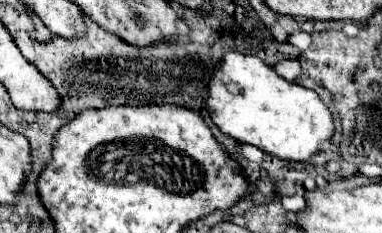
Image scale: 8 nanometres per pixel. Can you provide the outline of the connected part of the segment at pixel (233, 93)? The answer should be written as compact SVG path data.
M227 52L213 68L207 90L205 110L223 134L277 158L305 162L333 136L333 116L319 96L309 88L287 82L257 56Z

